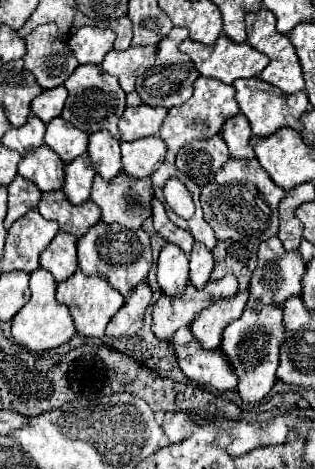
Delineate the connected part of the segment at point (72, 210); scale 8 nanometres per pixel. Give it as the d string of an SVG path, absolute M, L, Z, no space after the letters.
M55 191L55 193L43 193L37 211L51 221L57 221L61 231L71 233L73 237L83 237L83 233L87 233L87 229L91 229L93 225L99 223L101 219L101 209L91 203L85 201L81 205L71 205L63 191Z

